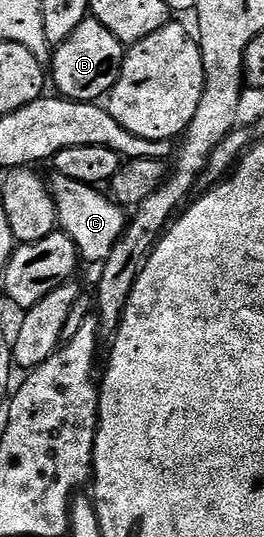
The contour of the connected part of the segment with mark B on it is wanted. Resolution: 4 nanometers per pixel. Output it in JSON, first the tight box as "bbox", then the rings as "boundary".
{"bbox":[49,16,124,102],"boundary":[[[88,16],[77,25],[76,31],[71,36],[54,47],[49,61],[50,81],[51,78],[55,81],[55,86],[59,89],[56,91],[64,98],[71,98],[74,102],[95,102],[102,99],[99,98],[102,94],[103,97],[110,95],[112,88],[115,87],[115,82],[119,79],[119,73],[123,67],[124,53],[124,43],[119,42],[117,36],[113,36],[113,32],[109,32],[109,28],[105,28],[105,24]]]}

